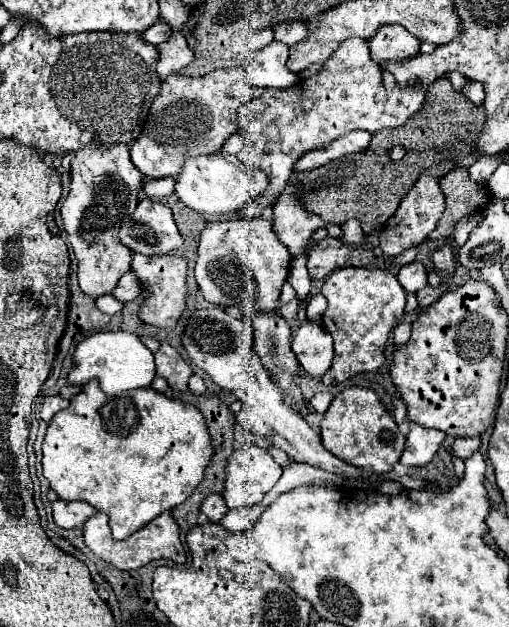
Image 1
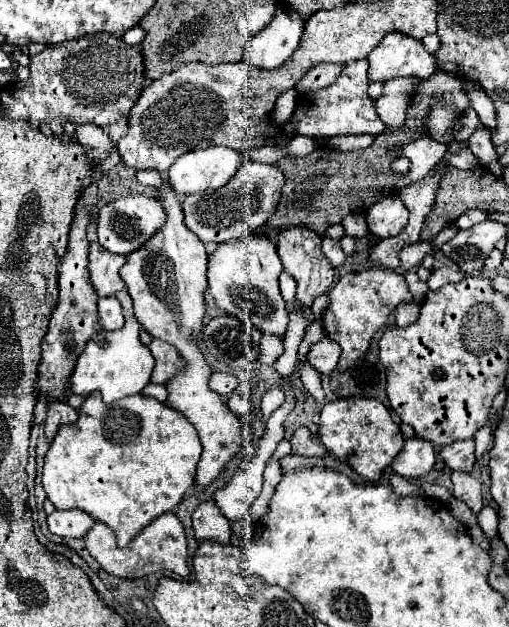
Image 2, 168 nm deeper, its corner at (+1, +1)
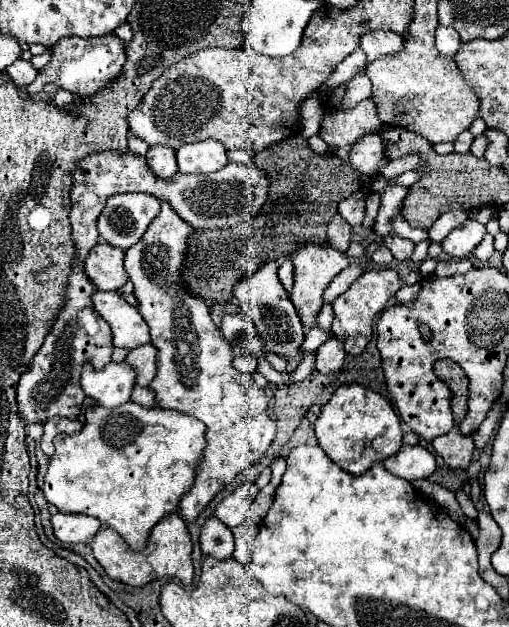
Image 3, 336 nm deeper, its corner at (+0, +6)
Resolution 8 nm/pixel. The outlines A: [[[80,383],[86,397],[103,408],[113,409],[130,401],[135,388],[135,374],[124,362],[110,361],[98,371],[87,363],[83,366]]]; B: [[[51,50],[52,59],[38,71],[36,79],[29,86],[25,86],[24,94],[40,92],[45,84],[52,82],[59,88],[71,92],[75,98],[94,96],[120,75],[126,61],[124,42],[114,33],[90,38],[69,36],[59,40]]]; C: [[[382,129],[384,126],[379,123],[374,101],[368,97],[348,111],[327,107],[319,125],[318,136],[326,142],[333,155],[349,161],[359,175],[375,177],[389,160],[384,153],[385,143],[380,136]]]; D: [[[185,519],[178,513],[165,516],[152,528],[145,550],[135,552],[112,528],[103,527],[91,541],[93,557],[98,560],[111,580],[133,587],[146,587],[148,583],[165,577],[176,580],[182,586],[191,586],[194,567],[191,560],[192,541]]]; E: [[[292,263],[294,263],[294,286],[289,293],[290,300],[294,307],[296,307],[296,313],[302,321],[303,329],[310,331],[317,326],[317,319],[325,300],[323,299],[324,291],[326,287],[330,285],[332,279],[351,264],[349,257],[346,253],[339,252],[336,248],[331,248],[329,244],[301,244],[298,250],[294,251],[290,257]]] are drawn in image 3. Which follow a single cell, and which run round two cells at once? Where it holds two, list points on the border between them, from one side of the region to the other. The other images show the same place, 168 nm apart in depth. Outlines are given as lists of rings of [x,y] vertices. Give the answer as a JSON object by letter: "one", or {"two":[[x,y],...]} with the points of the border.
{"A":"one","B":"one","C":{"two":[[379,133],[371,132],[365,135],[350,151],[349,160]]},"D":"one","E":"one"}

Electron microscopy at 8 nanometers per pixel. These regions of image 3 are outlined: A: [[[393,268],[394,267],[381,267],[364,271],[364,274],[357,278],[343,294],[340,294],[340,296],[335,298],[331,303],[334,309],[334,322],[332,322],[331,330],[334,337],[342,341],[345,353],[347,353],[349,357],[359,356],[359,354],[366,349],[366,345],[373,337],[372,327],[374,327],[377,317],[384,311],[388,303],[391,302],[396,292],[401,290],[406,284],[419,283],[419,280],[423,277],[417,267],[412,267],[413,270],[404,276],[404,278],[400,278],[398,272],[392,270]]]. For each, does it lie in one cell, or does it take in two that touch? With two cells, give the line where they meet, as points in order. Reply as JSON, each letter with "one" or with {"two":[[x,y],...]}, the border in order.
{"A":"one"}

